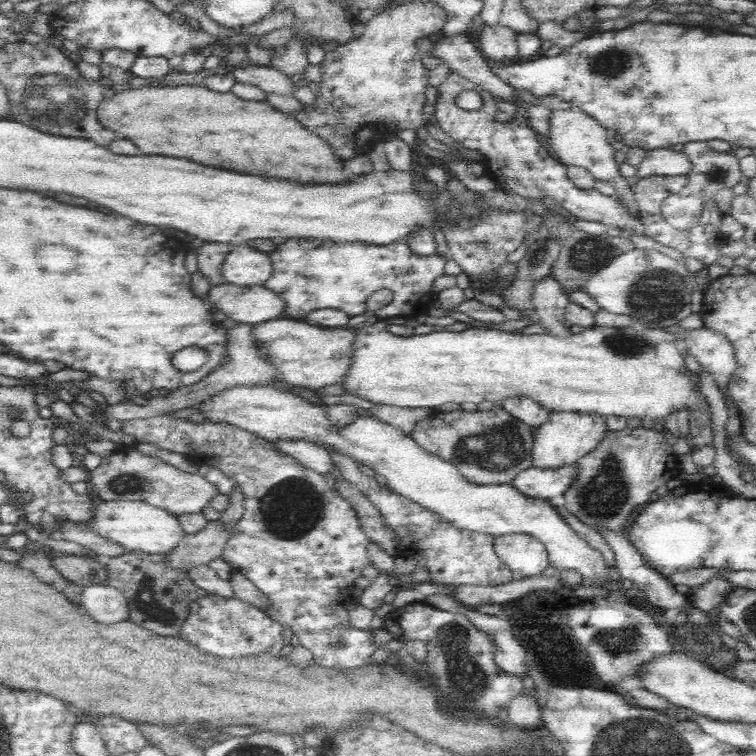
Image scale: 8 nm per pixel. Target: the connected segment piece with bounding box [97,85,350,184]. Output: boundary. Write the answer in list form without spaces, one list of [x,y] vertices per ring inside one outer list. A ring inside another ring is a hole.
[[[200,85],[164,86],[164,88],[136,88],[102,102],[98,120],[122,138],[132,140],[142,154],[178,156],[214,168],[230,168],[234,172],[250,172],[254,176],[278,176],[296,184],[342,184],[350,182],[344,176],[341,158],[336,158],[330,144],[308,132],[294,116],[276,112],[264,102],[240,100],[231,92],[220,94]]]

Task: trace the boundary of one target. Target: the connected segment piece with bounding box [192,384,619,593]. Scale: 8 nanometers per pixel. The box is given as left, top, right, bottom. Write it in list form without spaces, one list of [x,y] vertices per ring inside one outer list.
[[[232,386],[232,388],[226,388],[226,390],[220,390],[218,394],[214,394],[214,396],[210,396],[210,398],[206,398],[204,402],[200,402],[198,406],[192,406],[192,408],[197,408],[199,410],[198,413],[205,416],[208,419],[208,422],[212,422],[213,424],[228,424],[235,426],[237,429],[246,430],[248,432],[257,434],[258,437],[265,439],[266,441],[274,442],[278,440],[291,440],[291,439],[302,439],[310,442],[314,442],[322,447],[326,447],[329,451],[337,451],[338,453],[348,456],[348,459],[352,459],[356,463],[360,465],[365,465],[372,468],[376,473],[382,474],[386,481],[386,486],[396,492],[399,496],[404,496],[406,499],[417,503],[420,507],[425,508],[426,510],[434,512],[437,514],[442,520],[450,523],[452,526],[459,528],[460,530],[464,529],[470,532],[475,533],[486,533],[487,535],[492,535],[493,537],[509,535],[509,534],[521,534],[521,535],[530,535],[536,538],[536,540],[540,541],[544,548],[546,549],[548,556],[548,563],[550,566],[554,567],[559,572],[564,572],[564,570],[570,570],[572,572],[578,572],[581,575],[584,581],[590,582],[595,588],[598,590],[601,589],[610,589],[610,592],[617,593],[616,591],[619,589],[618,582],[613,583],[610,576],[610,568],[605,564],[605,558],[602,557],[601,552],[598,552],[598,549],[592,548],[586,541],[585,535],[578,534],[569,524],[566,522],[566,519],[561,515],[561,510],[559,508],[554,507],[551,501],[541,500],[541,499],[530,499],[530,497],[526,497],[526,494],[516,490],[516,488],[512,487],[512,484],[488,484],[488,485],[478,485],[472,484],[469,480],[465,479],[462,476],[462,473],[459,472],[459,469],[454,466],[454,464],[450,464],[441,460],[438,456],[431,454],[430,452],[425,452],[420,448],[420,446],[416,445],[416,442],[411,438],[410,435],[406,435],[404,432],[401,432],[398,428],[390,426],[390,424],[384,424],[384,422],[379,422],[378,420],[373,420],[372,417],[356,417],[353,424],[350,426],[346,426],[344,430],[339,430],[338,428],[333,428],[333,425],[328,421],[328,415],[326,409],[320,407],[320,405],[312,405],[310,401],[304,400],[302,397],[297,397],[294,393],[284,392],[278,390],[276,387],[272,386]]]

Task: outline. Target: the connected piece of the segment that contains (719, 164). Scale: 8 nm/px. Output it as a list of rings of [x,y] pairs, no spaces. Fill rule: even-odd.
[[[707,141],[686,143],[682,151],[691,162],[691,171],[686,174],[687,185],[680,194],[669,196],[663,200],[661,215],[667,220],[671,228],[689,231],[700,223],[702,200],[713,198],[714,194],[722,188],[730,188],[738,184],[743,175],[740,172],[740,160],[734,157],[731,151],[716,152],[710,148]]]

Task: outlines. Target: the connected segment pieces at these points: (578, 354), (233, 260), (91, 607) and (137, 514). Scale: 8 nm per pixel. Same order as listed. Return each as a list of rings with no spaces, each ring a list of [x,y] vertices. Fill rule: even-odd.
[[[376,322],[374,326],[366,328],[366,330],[358,330],[356,332],[356,340],[352,342],[350,346],[350,357],[352,362],[346,370],[346,374],[342,376],[340,380],[341,392],[354,394],[362,400],[368,400],[373,404],[399,406],[400,408],[437,408],[441,404],[446,402],[458,402],[458,404],[464,404],[464,402],[474,402],[474,404],[480,404],[484,400],[490,400],[495,404],[502,404],[502,400],[512,398],[512,396],[527,396],[532,400],[535,400],[538,404],[541,404],[544,408],[551,413],[552,411],[570,411],[570,412],[593,412],[594,414],[600,414],[602,416],[626,416],[630,423],[634,424],[644,416],[647,416],[652,421],[656,419],[666,419],[666,414],[672,412],[672,410],[678,410],[678,408],[687,408],[686,402],[690,396],[696,396],[699,394],[699,390],[692,383],[692,378],[688,375],[686,370],[687,365],[684,365],[684,359],[682,356],[686,354],[683,352],[681,343],[677,333],[670,329],[653,330],[648,327],[632,326],[623,329],[616,328],[604,328],[598,326],[592,326],[591,329],[584,330],[579,334],[574,334],[571,337],[554,337],[548,335],[548,333],[542,334],[521,334],[517,332],[509,333],[486,327],[483,325],[471,326],[462,332],[452,331],[438,331],[430,332],[428,336],[422,334],[422,336],[394,336],[386,330],[386,324],[384,322]]]
[[[242,244],[233,248],[222,265],[222,282],[236,286],[260,286],[272,276],[268,253]]]
[[[107,583],[83,587],[79,604],[97,623],[114,624],[128,619],[128,603],[117,588]]]
[[[97,500],[92,518],[85,524],[103,539],[120,545],[124,552],[140,551],[147,555],[170,554],[185,535],[174,514],[143,501]]]

